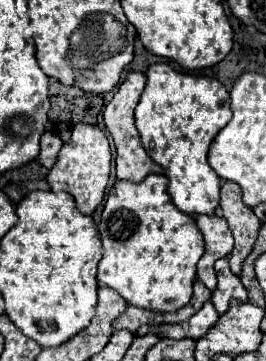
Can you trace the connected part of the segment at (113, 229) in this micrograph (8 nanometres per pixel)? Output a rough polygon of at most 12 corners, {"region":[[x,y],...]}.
{"region":[[167,178],[117,180],[97,280],[175,312],[205,252]]}

